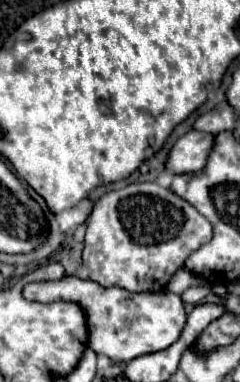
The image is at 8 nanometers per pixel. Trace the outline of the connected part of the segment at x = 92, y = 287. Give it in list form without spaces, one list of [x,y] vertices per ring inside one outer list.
[[[63,276],[61,280],[41,281],[27,284],[23,289],[27,300],[53,302],[53,300],[71,300],[79,302],[87,312],[89,324],[89,348],[113,352],[113,354],[131,354],[141,356],[149,352],[159,352],[169,348],[181,334],[187,314],[183,302],[173,292],[159,294],[129,294],[123,288],[103,288],[97,282],[81,280],[77,276]]]

